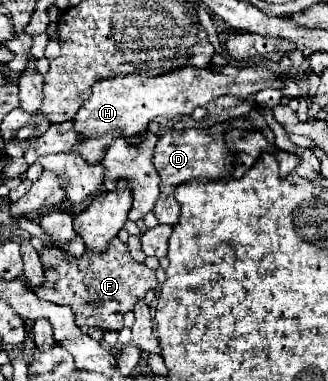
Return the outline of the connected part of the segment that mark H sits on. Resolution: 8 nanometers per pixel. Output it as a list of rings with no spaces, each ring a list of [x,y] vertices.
[[[176,68],[172,72],[160,74],[160,76],[116,76],[112,80],[100,80],[92,86],[92,96],[82,104],[82,108],[76,114],[74,126],[80,134],[80,146],[74,150],[78,154],[84,154],[88,162],[96,164],[100,162],[104,150],[108,144],[122,134],[134,136],[146,130],[148,122],[156,116],[164,118],[174,118],[174,116],[186,116],[192,114],[194,108],[206,106],[208,102],[230,94],[240,100],[246,100],[260,92],[262,88],[282,88],[280,84],[280,74],[268,70],[268,68],[248,68],[242,70],[234,80],[210,72],[210,68]]]

